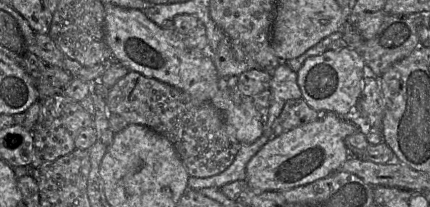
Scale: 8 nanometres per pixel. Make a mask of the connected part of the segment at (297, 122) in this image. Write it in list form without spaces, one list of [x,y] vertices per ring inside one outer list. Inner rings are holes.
[[[300,98],[285,103],[273,127],[273,136],[279,136],[296,127],[314,122],[320,118],[320,113],[311,108]]]

